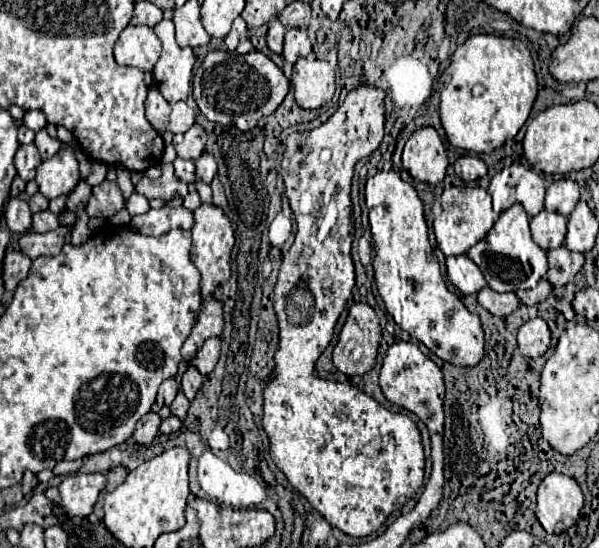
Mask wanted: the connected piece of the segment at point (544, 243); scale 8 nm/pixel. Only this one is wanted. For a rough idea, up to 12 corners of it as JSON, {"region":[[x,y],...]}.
{"region":[[541,210],[531,218],[533,240],[543,248],[559,248],[567,218]]}

